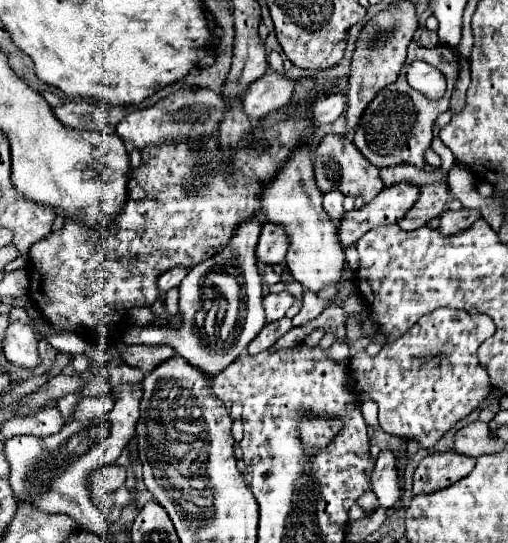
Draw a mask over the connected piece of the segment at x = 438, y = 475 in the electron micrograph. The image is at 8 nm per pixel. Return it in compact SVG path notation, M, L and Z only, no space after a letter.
M460 453L426 455L414 473L414 495L432 493L456 483L474 469L476 459Z

